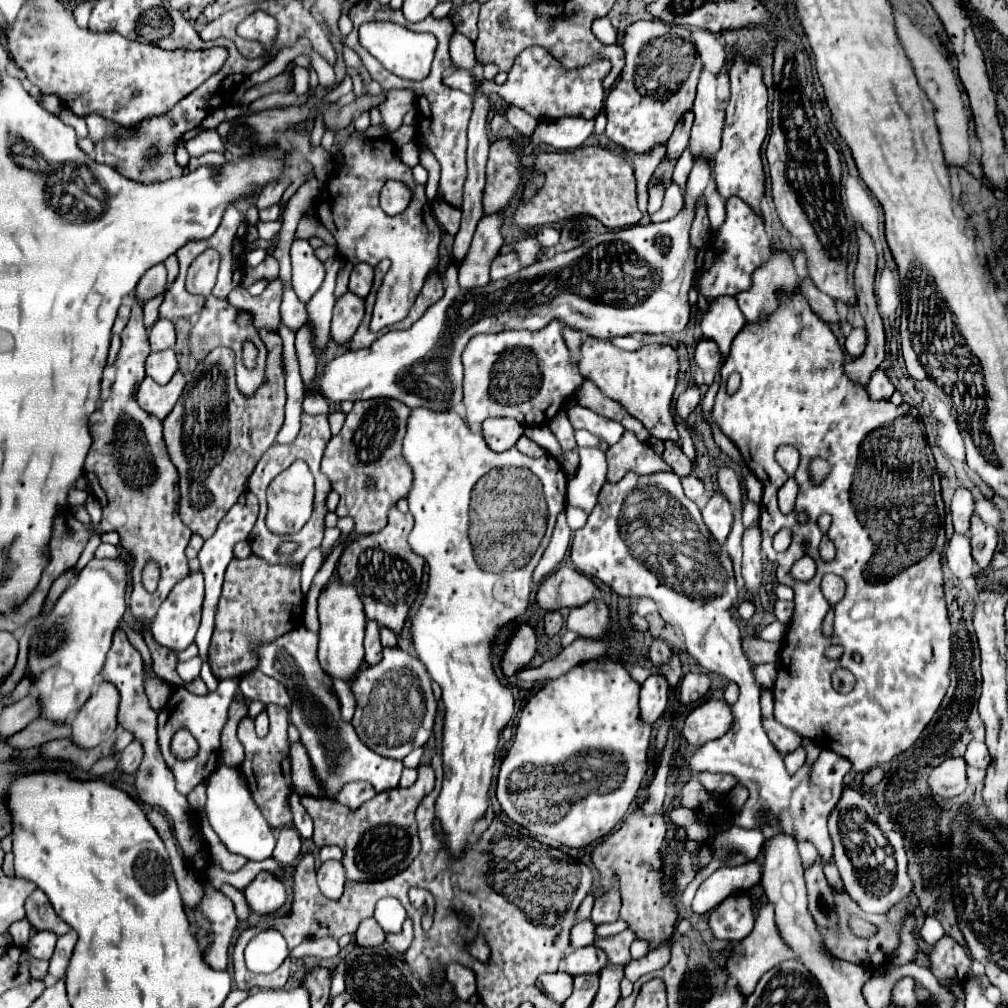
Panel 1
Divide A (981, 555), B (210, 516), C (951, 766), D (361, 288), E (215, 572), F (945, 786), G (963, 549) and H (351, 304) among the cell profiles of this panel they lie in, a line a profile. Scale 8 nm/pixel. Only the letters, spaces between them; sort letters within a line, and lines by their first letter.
A
B
C F
D
E
G
H

